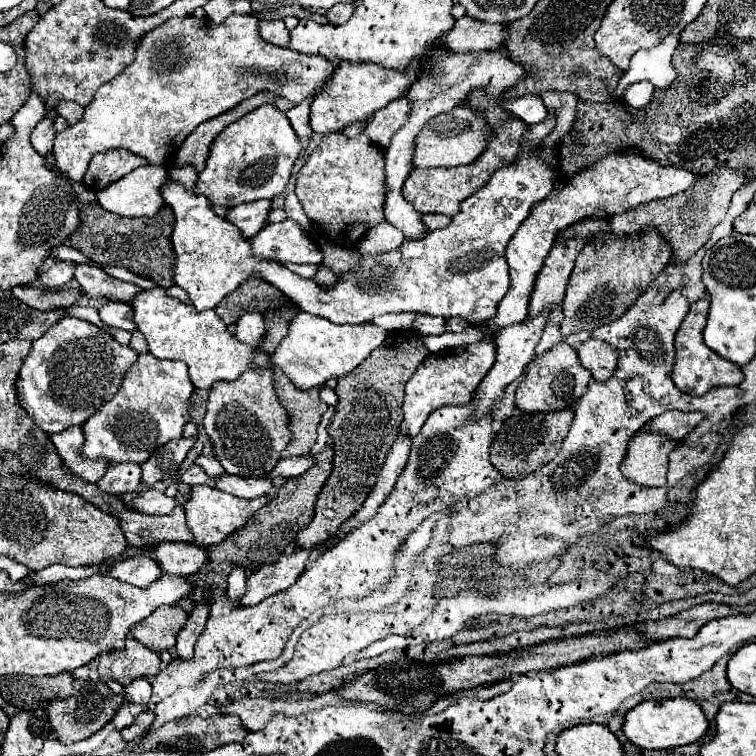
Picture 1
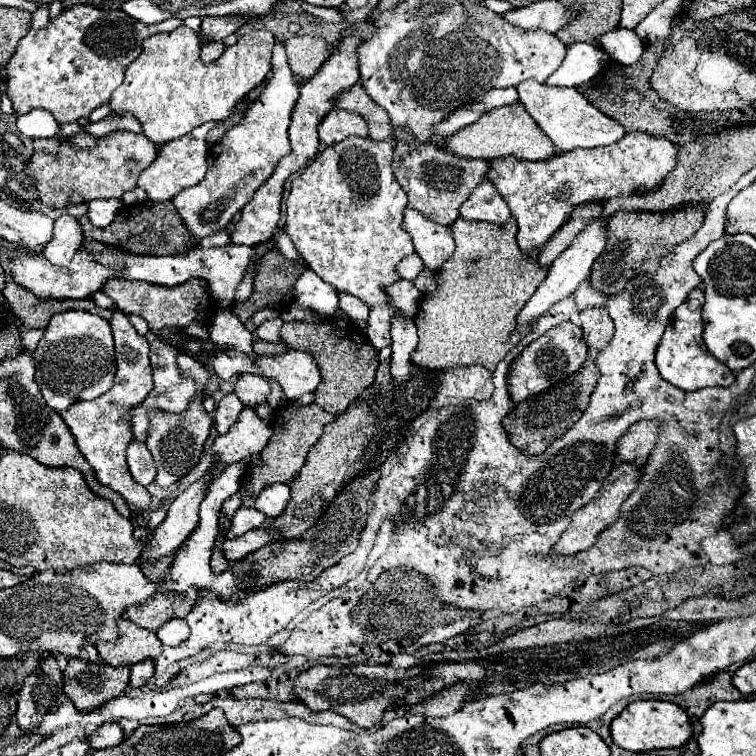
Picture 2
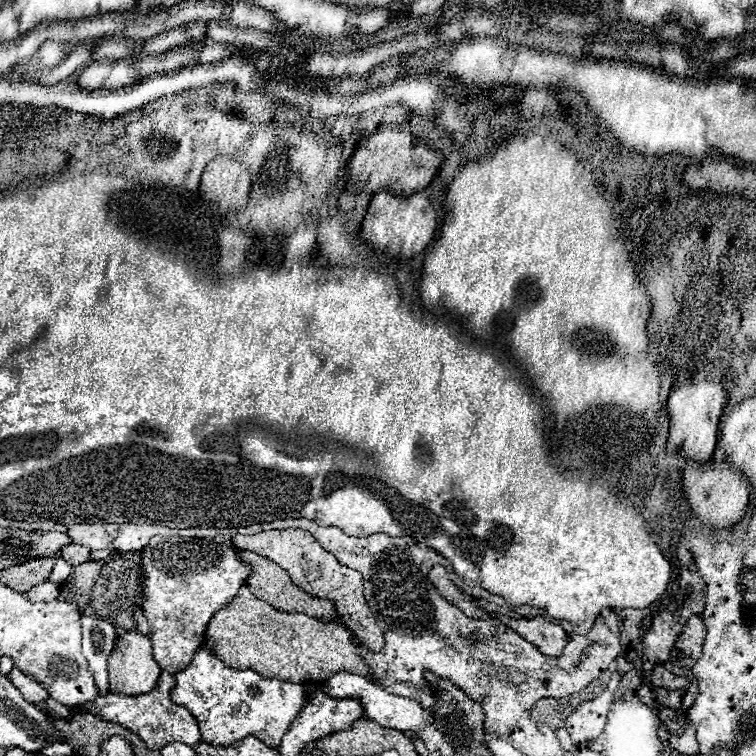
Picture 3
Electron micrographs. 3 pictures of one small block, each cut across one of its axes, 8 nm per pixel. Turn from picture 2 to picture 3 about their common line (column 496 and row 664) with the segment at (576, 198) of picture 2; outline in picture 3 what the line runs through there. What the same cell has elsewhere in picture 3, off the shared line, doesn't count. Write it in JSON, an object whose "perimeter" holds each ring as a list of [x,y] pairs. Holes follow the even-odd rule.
{"perimeter":[[[154,536],[142,550],[142,568],[144,568],[142,610],[149,625],[152,626],[154,660],[158,660],[158,666],[162,670],[170,674],[178,674],[180,670],[184,670],[204,642],[204,628],[208,626],[210,616],[214,616],[220,608],[224,608],[228,600],[238,596],[240,586],[246,582],[250,574],[250,566],[238,562],[234,552],[236,548],[226,548],[226,544],[218,544],[214,540],[182,538],[182,536]]]}

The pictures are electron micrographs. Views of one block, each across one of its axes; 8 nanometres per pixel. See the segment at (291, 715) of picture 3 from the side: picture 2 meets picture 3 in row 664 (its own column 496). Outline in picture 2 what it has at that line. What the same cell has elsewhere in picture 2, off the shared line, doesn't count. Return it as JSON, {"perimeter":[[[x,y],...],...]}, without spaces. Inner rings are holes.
{"perimeter":[[[490,180],[482,182],[472,194],[468,196],[460,207],[460,217],[470,221],[484,221],[490,224],[504,226],[512,214],[508,210],[508,204],[500,196],[500,192],[494,188]]]}

